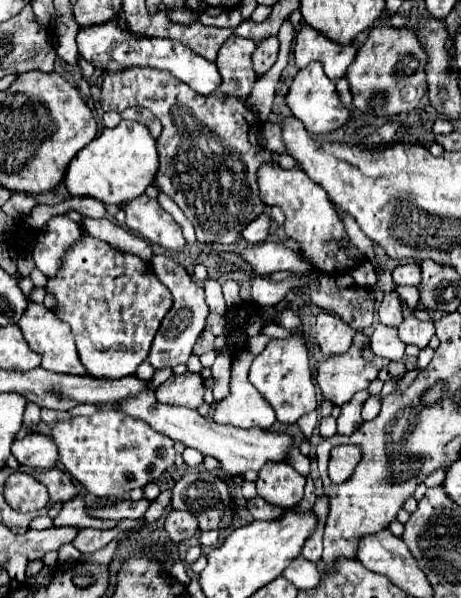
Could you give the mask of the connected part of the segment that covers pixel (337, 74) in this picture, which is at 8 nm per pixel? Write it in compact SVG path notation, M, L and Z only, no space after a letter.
M303 25L295 39L295 63L299 69L307 67L311 61L319 61L325 67L327 77L337 83L345 77L347 67L355 59L355 45L343 45L337 43L323 33L311 29L309 25Z

